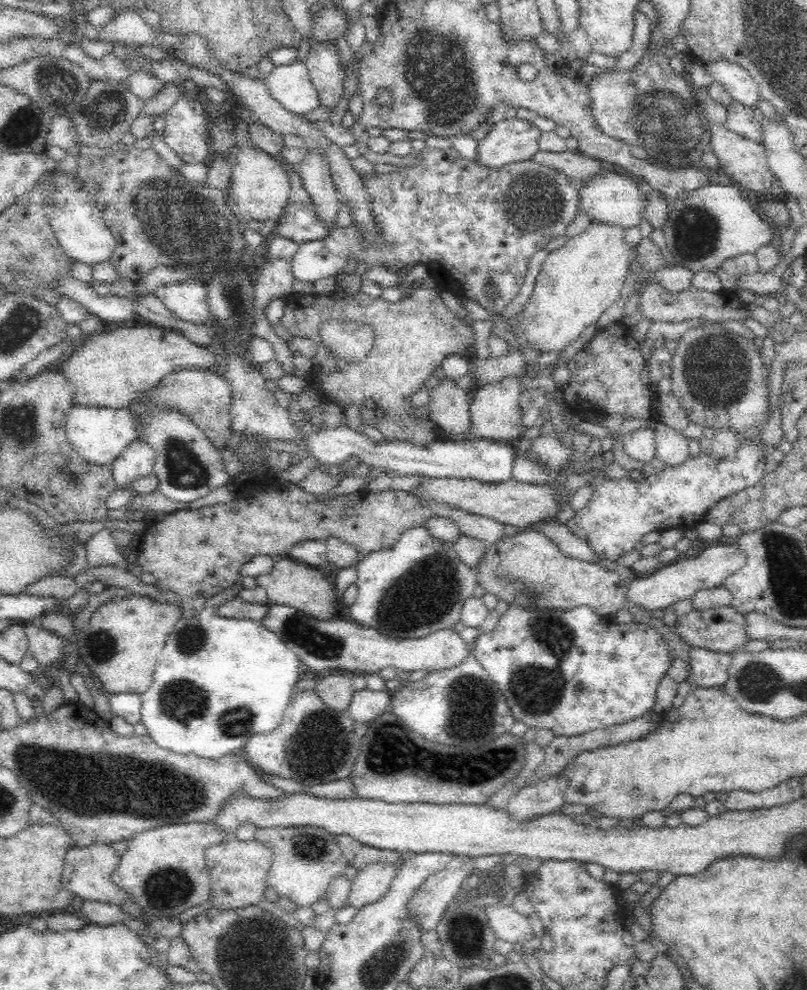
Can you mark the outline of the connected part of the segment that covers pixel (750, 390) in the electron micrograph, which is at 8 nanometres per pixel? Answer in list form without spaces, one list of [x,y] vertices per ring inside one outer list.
[[[724,324],[693,326],[677,340],[670,365],[672,388],[669,394],[678,401],[690,423],[714,429],[730,429],[740,435],[744,430],[753,428],[764,432],[770,417],[770,370],[764,364],[762,350],[754,344],[753,339],[730,332]]]

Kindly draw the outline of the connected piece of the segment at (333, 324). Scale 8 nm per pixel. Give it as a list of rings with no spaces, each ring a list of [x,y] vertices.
[[[330,320],[322,324],[320,337],[326,348],[336,357],[347,361],[362,360],[371,349],[373,330],[366,324],[358,324],[353,320],[338,322]]]

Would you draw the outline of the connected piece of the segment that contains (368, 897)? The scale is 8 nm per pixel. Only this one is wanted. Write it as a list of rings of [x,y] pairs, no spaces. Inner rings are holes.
[[[372,864],[359,870],[351,880],[347,905],[360,909],[363,905],[372,904],[378,900],[380,896],[383,896],[383,892],[386,892],[397,866],[398,864],[394,866]]]

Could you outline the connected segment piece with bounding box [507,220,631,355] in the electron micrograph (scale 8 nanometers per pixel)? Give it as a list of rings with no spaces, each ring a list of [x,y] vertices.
[[[592,220],[582,234],[570,238],[561,247],[550,252],[535,278],[529,302],[516,316],[507,320],[507,324],[513,320],[513,332],[516,332],[519,340],[528,341],[539,355],[546,352],[560,354],[586,327],[595,324],[598,318],[603,318],[602,314],[616,300],[620,300],[620,292],[630,270],[631,247],[624,240],[624,231],[622,226]]]

